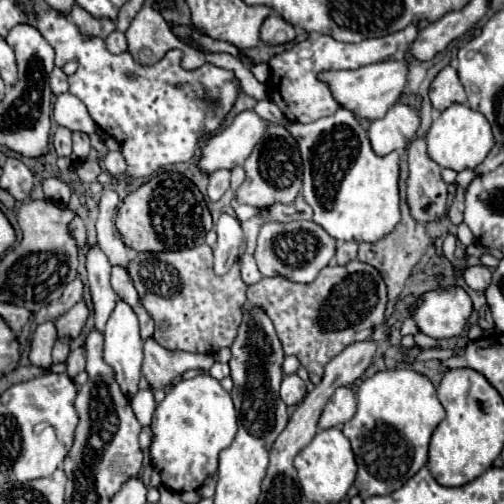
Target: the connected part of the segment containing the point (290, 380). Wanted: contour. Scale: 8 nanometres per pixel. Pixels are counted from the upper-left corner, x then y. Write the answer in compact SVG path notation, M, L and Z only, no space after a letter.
M297 373L285 375L283 383L281 383L281 389L279 389L279 395L281 395L285 405L297 405L307 395L307 385Z

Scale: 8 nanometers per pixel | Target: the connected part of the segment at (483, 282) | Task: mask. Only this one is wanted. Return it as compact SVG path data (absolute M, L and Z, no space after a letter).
M475 265L475 267L467 267L463 271L463 279L465 283L475 289L475 291L483 291L489 283L491 283L491 271L485 265Z

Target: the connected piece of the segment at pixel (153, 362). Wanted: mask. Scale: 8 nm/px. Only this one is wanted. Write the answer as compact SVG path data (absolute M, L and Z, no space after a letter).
M153 337L145 339L142 377L153 389L165 389L177 375L183 375L187 369L211 369L215 357L205 353L185 353L185 351L167 351Z

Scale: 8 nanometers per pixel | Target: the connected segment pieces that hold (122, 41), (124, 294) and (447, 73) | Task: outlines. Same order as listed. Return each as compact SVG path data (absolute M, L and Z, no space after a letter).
M113 31L105 41L107 41L107 49L111 53L123 53L127 49L127 39L125 39L123 31Z
M121 265L111 267L111 285L113 285L113 291L119 295L119 299L125 299L125 303L129 305L139 303L139 295L131 283L131 277L127 277L125 267Z
M445 67L437 73L437 77L431 83L429 99L437 111L443 111L451 107L453 103L465 103L465 89L461 87L461 81L457 77L457 71L453 67Z

